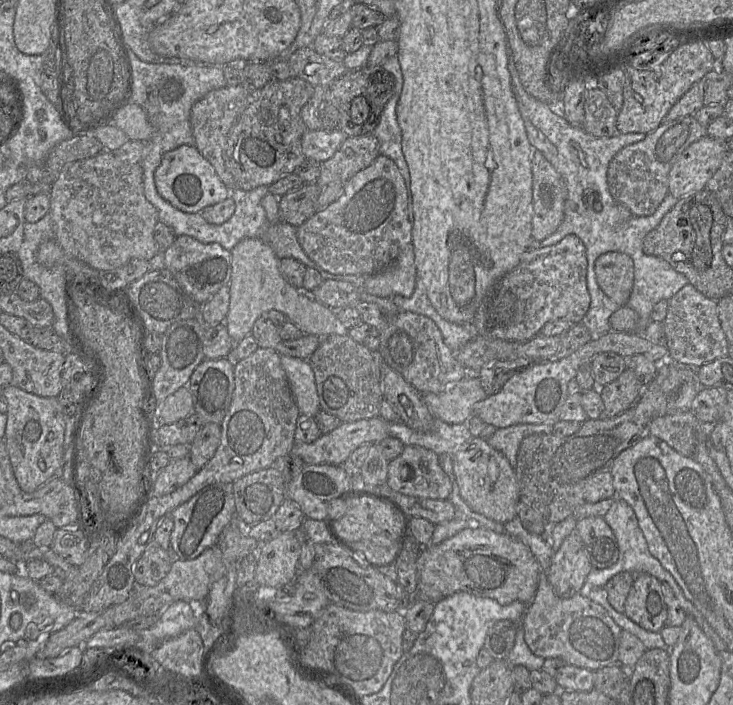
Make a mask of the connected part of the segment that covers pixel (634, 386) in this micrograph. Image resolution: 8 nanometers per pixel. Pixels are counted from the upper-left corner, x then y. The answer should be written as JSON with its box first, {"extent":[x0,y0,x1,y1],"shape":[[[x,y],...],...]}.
{"extent":[599,369,645,419],"shape":[[[626,369],[616,380],[599,388],[604,404],[600,419],[611,419],[634,405],[645,386],[631,369]]]}

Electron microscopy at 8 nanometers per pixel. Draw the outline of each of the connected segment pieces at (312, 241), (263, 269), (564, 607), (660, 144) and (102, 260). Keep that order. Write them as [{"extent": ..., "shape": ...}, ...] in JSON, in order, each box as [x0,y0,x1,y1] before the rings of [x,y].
[{"extent":[297,154,412,277],"shape":[[[379,154],[370,166],[357,172],[349,181],[345,183],[345,190],[338,199],[332,202],[325,209],[317,211],[312,217],[310,217],[297,228],[298,241],[301,247],[303,248],[304,252],[320,267],[322,267],[324,270],[331,274],[354,274],[364,275],[366,277],[373,275],[385,269],[392,262],[394,262],[398,255],[401,253],[401,251],[412,241],[412,223],[408,217],[407,200],[408,191],[405,186],[405,180],[399,168],[391,158]]]},{"extent":[224,238,340,345],"shape":[[[245,238],[231,250],[231,278],[228,284],[229,309],[224,323],[234,345],[250,335],[255,321],[270,310],[277,310],[285,314],[289,321],[296,325],[303,334],[322,338],[340,330],[336,312],[317,301],[312,291],[304,292],[291,286],[280,273],[279,262],[280,260],[273,249],[256,238]]]},{"extent":[521,569,622,671],"shape":[[[541,569],[535,596],[526,607],[521,627],[529,649],[544,659],[561,658],[566,664],[592,671],[620,664],[622,629],[602,606],[579,593],[566,599],[558,597],[548,581],[547,572]]]},{"extent":[607,115,707,216],"shape":[[[693,115],[663,121],[645,139],[622,148],[615,154],[607,170],[609,192],[614,200],[624,205],[633,216],[650,216],[669,193],[668,176],[680,154],[693,142],[707,135]]]},{"extent":[50,150,159,271],"shape":[[[108,150],[89,159],[69,163],[52,185],[50,199],[55,239],[69,256],[96,271],[113,270],[132,259],[150,261],[159,252],[153,234],[159,221],[159,214],[155,206],[145,197],[141,163],[123,161]]]}]

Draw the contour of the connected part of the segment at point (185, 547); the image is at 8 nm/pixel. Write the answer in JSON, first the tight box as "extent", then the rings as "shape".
{"extent":[170,482,236,560],"shape":[[[218,482],[203,488],[187,502],[173,510],[171,515],[174,520],[174,528],[170,537],[171,547],[180,560],[195,559],[217,543],[224,528],[233,516],[236,516],[233,483]]]}

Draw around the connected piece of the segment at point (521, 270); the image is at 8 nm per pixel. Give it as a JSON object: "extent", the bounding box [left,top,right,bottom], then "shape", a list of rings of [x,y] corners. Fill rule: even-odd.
{"extent":[472,235,591,343],"shape":[[[567,235],[551,246],[528,250],[513,270],[487,290],[473,319],[472,330],[476,336],[524,343],[536,336],[548,322],[566,320],[572,324],[582,323],[591,301],[586,285],[586,268],[586,249],[575,235]]]}

